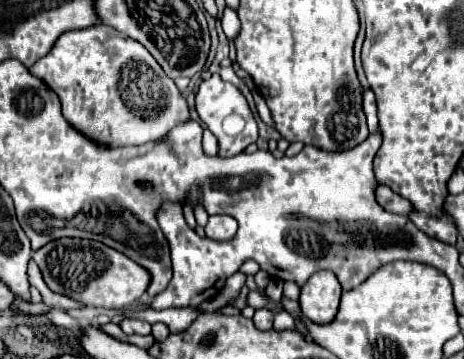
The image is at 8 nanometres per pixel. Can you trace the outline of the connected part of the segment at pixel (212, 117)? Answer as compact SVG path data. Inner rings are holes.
M215 73L211 76L211 79L203 81L199 91L197 91L197 97L195 97L195 107L199 111L199 117L205 121L207 129L217 137L219 141L219 157L233 157L233 155L239 155L245 151L247 145L255 143L257 141L257 123L253 119L253 113L245 101L245 97L241 95L241 91L231 85L231 83L225 83L219 74ZM227 121L231 121L231 129L242 129L239 135L231 137L227 135L224 130L224 122L227 128Z

